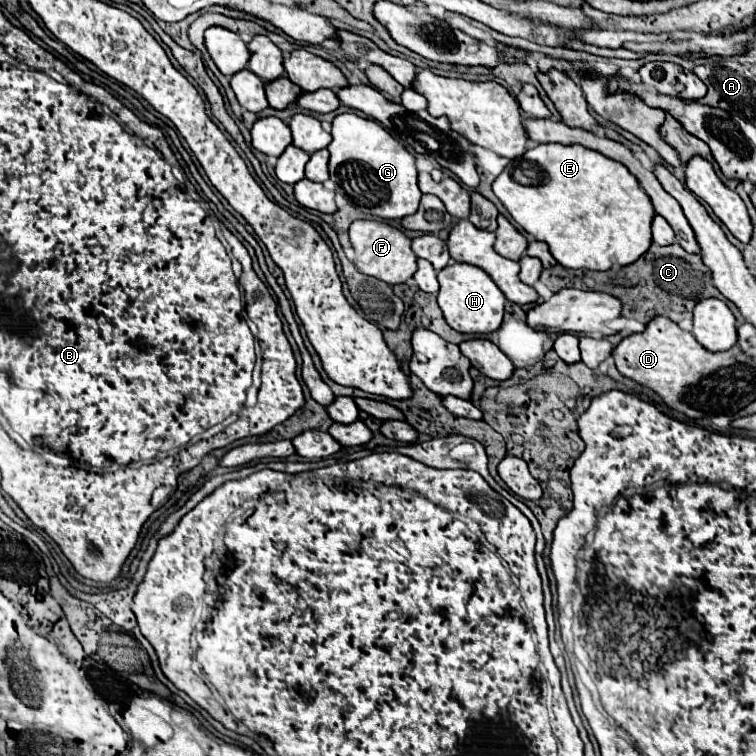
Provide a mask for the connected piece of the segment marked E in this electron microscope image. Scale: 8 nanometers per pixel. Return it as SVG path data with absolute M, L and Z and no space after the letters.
M542 143L526 149L520 157L512 159L500 177L492 183L494 195L508 209L512 219L528 231L532 237L548 243L554 259L568 269L594 269L606 271L614 265L634 263L642 253L648 251L652 239L658 245L674 243L674 233L662 215L654 217L652 201L640 189L640 183L632 173L618 161L604 157L584 145L560 145Z

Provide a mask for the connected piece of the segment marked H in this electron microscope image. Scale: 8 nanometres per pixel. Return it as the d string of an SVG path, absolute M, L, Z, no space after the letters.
M452 263L438 273L440 291L438 305L448 321L448 325L460 333L492 333L500 327L504 315L504 293L488 277L488 273L470 263Z

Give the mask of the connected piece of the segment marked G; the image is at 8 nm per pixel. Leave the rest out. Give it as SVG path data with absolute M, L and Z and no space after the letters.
M356 113L336 115L330 133L330 179L354 207L382 219L402 219L416 213L422 193L416 183L414 157L402 143L398 143L378 121L358 117Z

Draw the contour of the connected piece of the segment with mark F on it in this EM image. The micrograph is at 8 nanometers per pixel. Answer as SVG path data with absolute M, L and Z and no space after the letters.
M356 219L352 221L350 229L350 243L356 251L356 267L370 277L378 277L390 285L404 283L410 279L416 271L416 255L410 249L410 239L396 227L384 223L384 221L374 221L374 219Z

